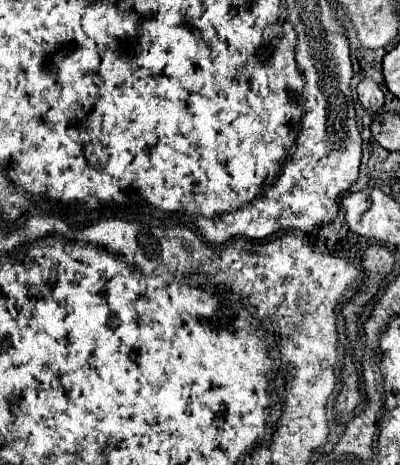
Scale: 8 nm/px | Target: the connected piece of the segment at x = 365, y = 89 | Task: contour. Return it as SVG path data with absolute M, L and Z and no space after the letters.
M365 77L365 79L357 85L357 95L359 95L361 105L363 105L367 111L371 111L373 115L377 115L377 113L381 111L381 107L383 107L383 91L379 89L379 85L377 85L373 79Z

